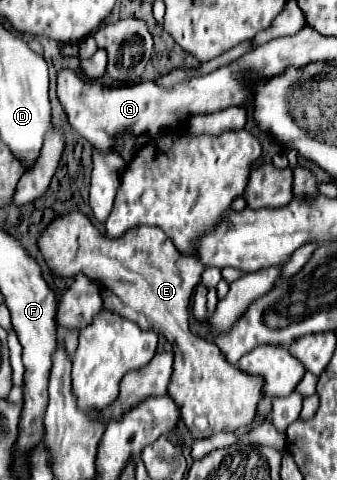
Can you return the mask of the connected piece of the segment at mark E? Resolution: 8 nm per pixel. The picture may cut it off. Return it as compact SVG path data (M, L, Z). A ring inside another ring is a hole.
M78 211L54 219L42 233L38 247L56 275L66 277L66 271L84 271L88 277L102 281L106 309L116 311L144 329L162 333L174 345L174 371L168 395L180 405L182 421L194 439L204 439L214 433L234 433L254 423L256 407L260 399L264 399L264 381L260 375L240 371L240 367L224 359L224 353L212 341L190 333L191 296L206 269L196 257L180 255L158 227L140 225L126 231L120 239L108 239ZM198 415L210 421L206 433L194 427L194 417Z

